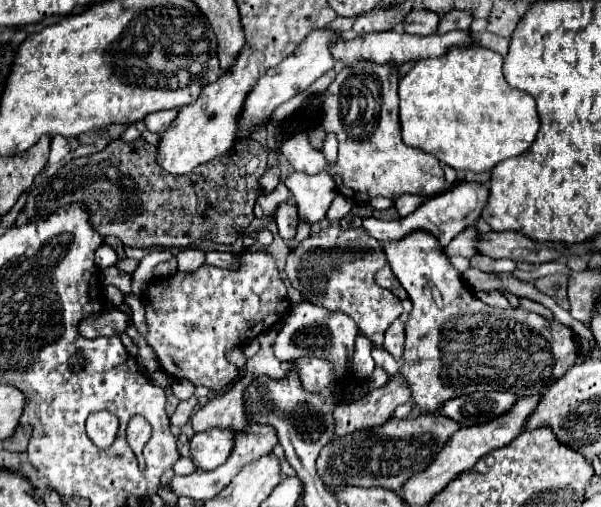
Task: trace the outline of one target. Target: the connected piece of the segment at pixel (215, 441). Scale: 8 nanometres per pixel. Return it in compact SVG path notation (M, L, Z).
M209 428L191 438L193 464L201 470L215 470L231 456L235 444L235 428Z

